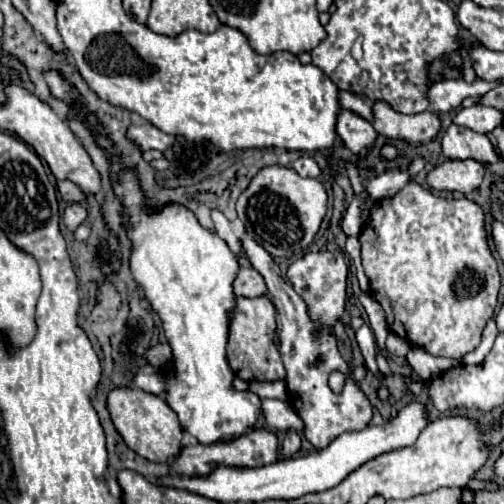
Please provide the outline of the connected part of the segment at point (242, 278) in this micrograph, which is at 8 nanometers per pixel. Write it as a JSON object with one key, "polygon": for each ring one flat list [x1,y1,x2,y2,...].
{"polygon":[[242,266,238,270,238,276,236,276,232,288,234,288,236,296,244,296,244,298,256,298,260,294,266,294,264,278,260,278,260,272,256,272,248,266]]}

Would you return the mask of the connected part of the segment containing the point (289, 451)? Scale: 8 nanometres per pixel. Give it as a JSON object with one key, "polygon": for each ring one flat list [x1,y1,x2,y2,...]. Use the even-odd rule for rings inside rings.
{"polygon":[[288,430,284,442,282,442,282,452,280,458,292,458,300,450,300,436,294,430]]}

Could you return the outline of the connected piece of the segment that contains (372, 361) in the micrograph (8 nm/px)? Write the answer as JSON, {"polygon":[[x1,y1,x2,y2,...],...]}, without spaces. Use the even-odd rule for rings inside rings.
{"polygon":[[364,324,360,330,356,330,356,340,358,340,358,346,360,346,360,350,362,350,362,354,364,354,364,360,366,360,366,366,368,366,368,370,378,378,378,380,382,380,384,378,384,374,378,370,378,366,376,366,376,352,374,352,374,332,370,330,370,326,368,324]]}

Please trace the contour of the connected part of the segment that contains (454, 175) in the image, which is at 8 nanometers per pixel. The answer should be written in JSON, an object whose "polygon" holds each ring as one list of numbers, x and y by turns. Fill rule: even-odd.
{"polygon":[[446,160,428,174,428,184,436,190,448,192,472,192,480,186,484,176,484,164,478,160]]}

